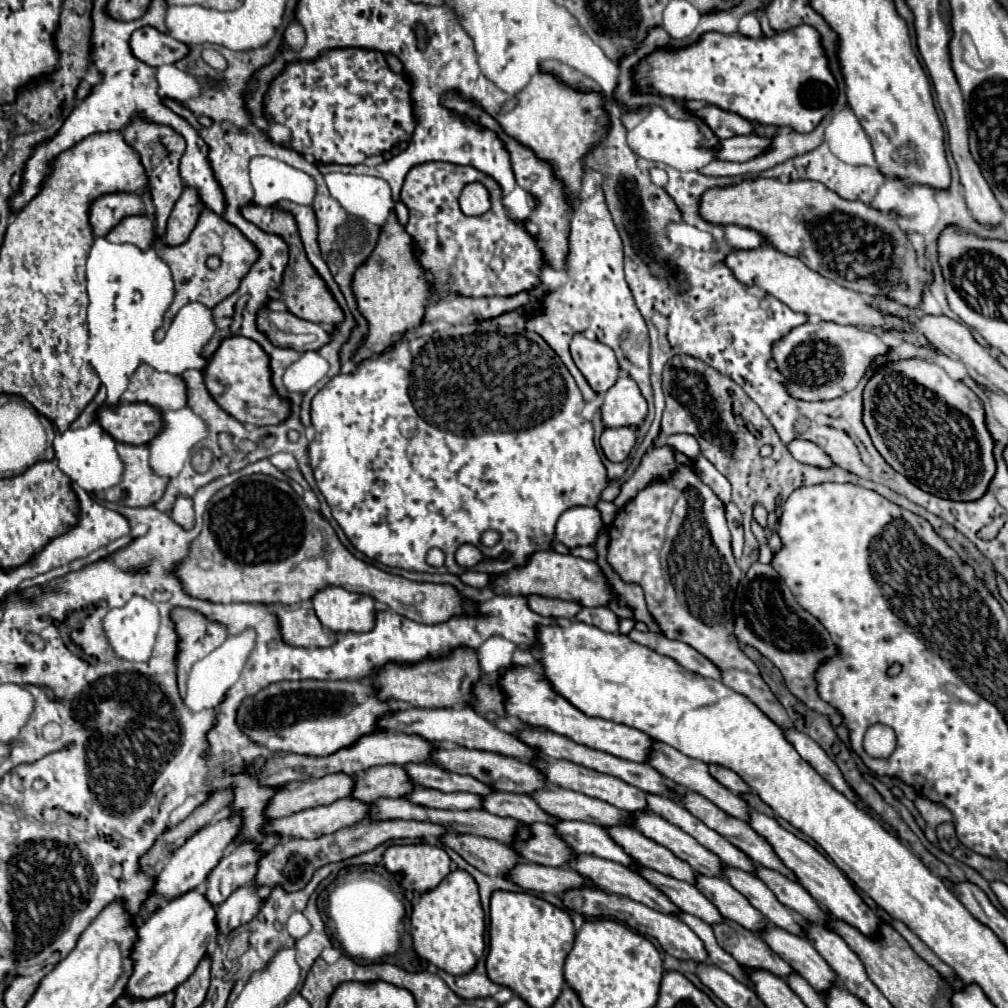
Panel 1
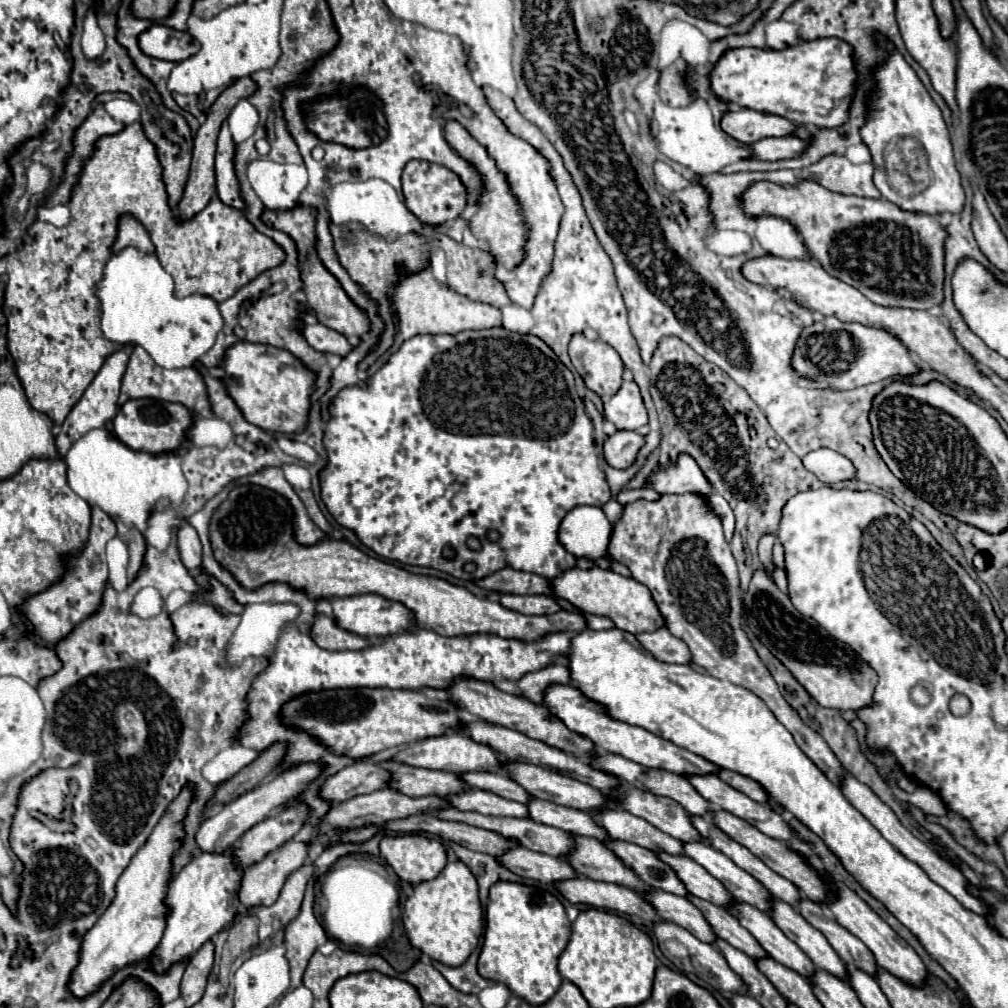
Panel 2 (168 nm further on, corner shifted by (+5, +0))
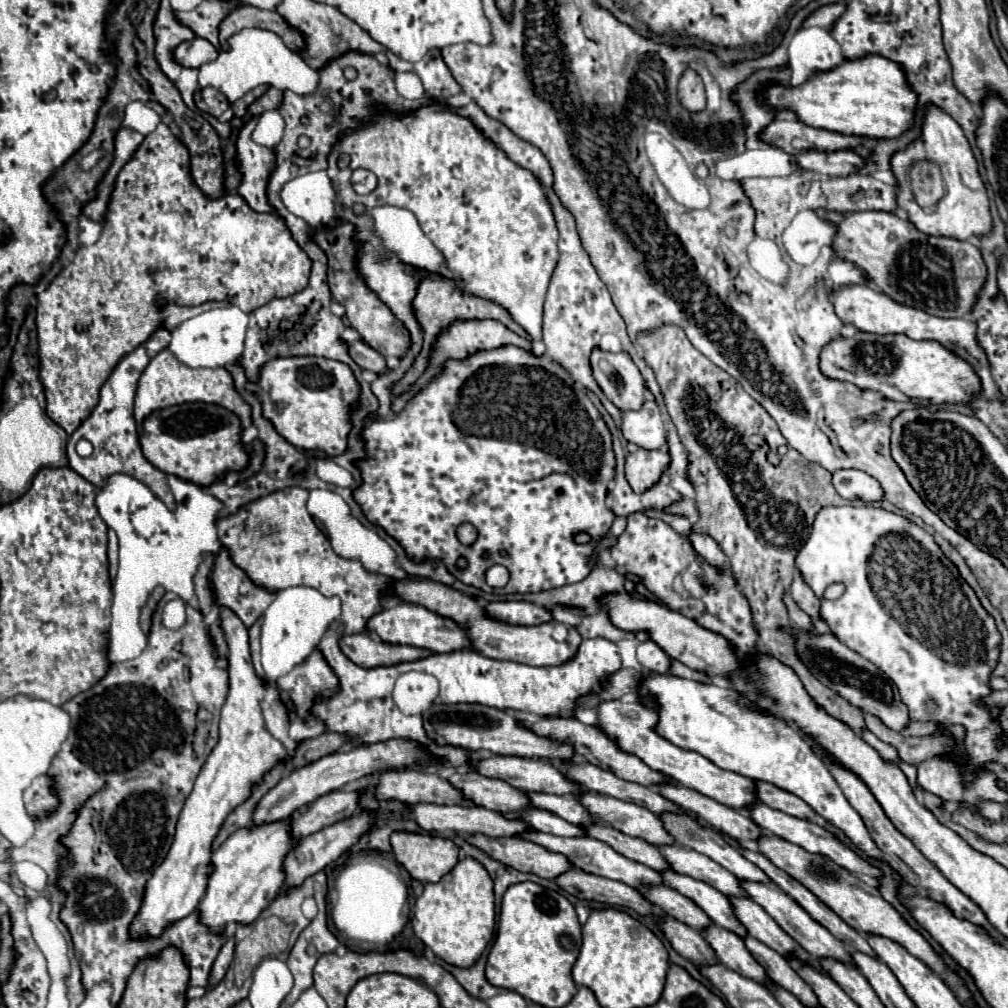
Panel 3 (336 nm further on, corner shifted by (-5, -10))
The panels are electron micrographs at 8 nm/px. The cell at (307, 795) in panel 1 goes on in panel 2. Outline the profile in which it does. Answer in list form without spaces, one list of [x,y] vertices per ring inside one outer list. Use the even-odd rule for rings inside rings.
[[[357,762],[343,768],[335,776],[329,776],[321,788],[321,796],[339,804],[359,794],[369,794],[387,788],[391,772],[373,762]]]

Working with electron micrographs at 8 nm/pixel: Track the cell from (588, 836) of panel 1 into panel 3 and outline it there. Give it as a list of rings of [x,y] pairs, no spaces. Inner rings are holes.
[[[669,868],[661,870],[661,878],[663,878],[665,886],[669,886],[669,888],[677,890],[679,894],[687,896],[689,900],[693,900],[717,926],[721,926],[725,930],[733,930],[739,936],[747,934],[745,928],[737,922],[733,908],[729,904],[729,898],[723,896],[719,890],[711,888],[709,884],[705,884],[701,880],[695,880],[687,874],[679,874]]]

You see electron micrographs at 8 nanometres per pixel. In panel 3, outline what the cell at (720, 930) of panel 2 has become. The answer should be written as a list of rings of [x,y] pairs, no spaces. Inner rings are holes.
[[[743,936],[743,942],[751,956],[765,968],[767,976],[773,978],[773,982],[781,982],[781,986],[785,986],[785,990],[789,990],[791,994],[797,994],[799,1002],[805,1006],[813,1006],[813,1002],[817,1002],[813,990],[799,978],[799,974],[789,966],[789,962],[781,954],[777,954],[763,942],[757,942],[757,938],[753,936]]]

